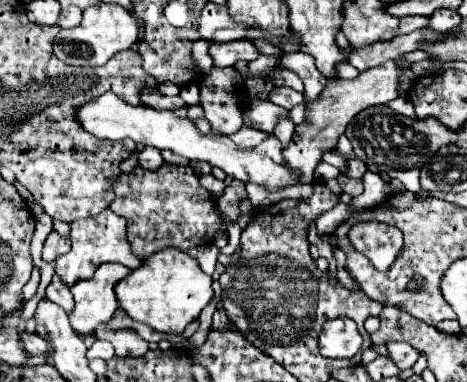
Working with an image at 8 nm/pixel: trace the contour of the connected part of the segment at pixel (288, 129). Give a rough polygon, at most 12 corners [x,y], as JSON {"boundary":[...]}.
{"boundary":[[284,118],[276,124],[274,134],[286,146],[292,140],[294,126]]}

